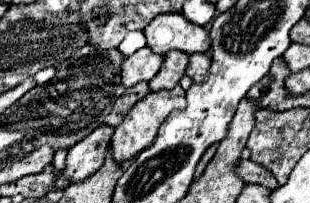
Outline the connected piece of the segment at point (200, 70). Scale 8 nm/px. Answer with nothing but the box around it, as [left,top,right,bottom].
[187,54,211,82]

